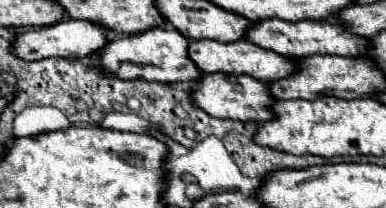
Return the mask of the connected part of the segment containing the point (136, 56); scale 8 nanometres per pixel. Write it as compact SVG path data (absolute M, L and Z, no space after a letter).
M169 26L153 28L135 36L115 38L99 52L99 60L101 60L101 68L107 74L115 74L123 80L145 78L145 80L157 80L169 84L169 82L191 82L203 76L203 72L189 58L189 38Z

